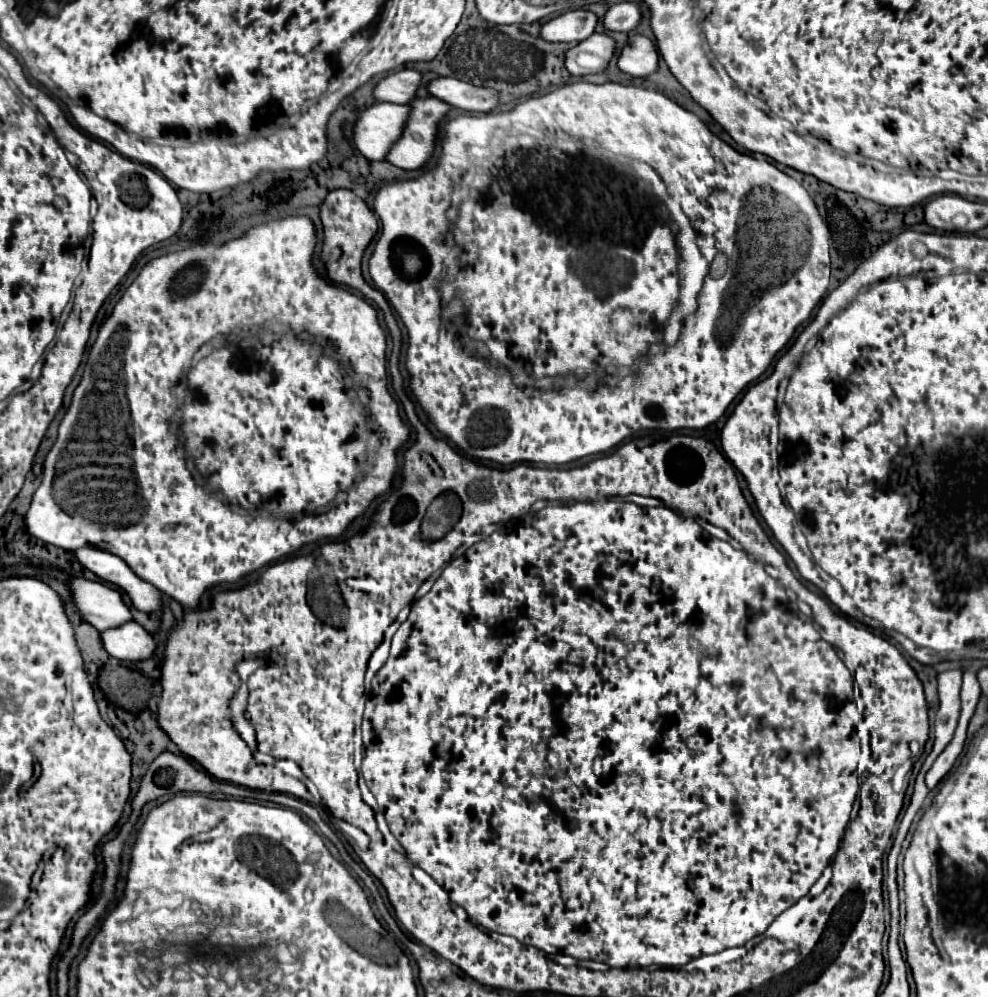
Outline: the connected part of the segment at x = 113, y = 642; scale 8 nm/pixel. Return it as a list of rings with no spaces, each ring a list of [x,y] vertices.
[[[125,622],[125,626],[117,626],[115,630],[101,632],[103,648],[117,660],[139,662],[147,660],[155,652],[153,636],[139,626],[137,622]]]

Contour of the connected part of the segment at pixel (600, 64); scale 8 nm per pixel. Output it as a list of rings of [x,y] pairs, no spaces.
[[[591,34],[577,46],[565,52],[565,68],[571,76],[599,74],[613,58],[615,42],[605,34]]]

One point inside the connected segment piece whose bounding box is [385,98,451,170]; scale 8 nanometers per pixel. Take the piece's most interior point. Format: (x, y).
(412, 149)

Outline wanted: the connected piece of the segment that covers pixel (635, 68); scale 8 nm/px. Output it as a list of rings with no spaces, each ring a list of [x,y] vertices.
[[[631,34],[629,44],[621,50],[617,58],[617,66],[631,76],[643,78],[657,70],[657,58],[657,50],[649,38],[641,34]]]

